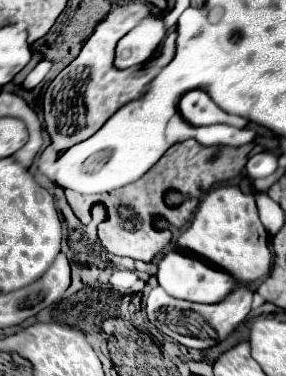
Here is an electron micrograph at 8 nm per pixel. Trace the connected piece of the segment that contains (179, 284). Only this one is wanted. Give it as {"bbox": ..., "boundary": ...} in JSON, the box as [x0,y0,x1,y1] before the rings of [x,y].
{"bbox":[156,249,234,303],"boundary":[[[172,249],[162,257],[162,261],[158,263],[156,277],[168,295],[172,295],[176,299],[196,301],[196,303],[222,301],[222,297],[226,297],[226,293],[230,293],[230,289],[234,289],[234,281],[228,273],[224,273],[222,269],[216,269],[212,265],[206,265],[202,259],[186,255],[178,249]]]}

